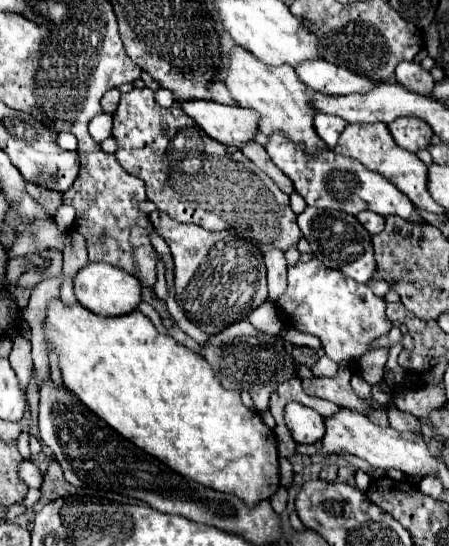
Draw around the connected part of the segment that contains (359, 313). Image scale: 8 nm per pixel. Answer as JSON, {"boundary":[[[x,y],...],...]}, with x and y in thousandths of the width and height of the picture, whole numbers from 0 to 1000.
{"boundary":[[[706,473],[688,480],[666,476],[657,487],[639,487],[639,498],[639,531],[612,549],[612,560],[639,575],[657,604],[706,615],[737,659],[791,659],[808,652],[835,619],[871,604],[875,593],[857,579],[857,549],[835,542],[822,524],[724,491]]]}

